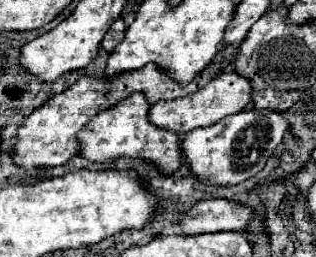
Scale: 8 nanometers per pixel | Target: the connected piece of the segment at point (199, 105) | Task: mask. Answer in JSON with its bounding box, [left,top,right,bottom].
[149,71,251,133]

